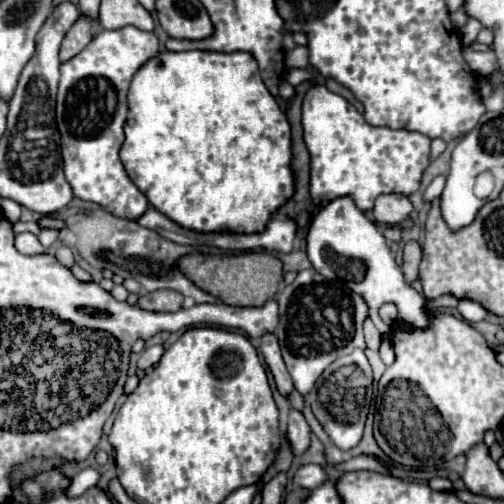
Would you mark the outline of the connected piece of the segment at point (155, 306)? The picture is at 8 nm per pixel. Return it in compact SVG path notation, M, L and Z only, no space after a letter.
M156 290L140 296L136 302L138 308L142 310L152 310L152 312L176 312L182 306L184 296L174 292L174 290Z

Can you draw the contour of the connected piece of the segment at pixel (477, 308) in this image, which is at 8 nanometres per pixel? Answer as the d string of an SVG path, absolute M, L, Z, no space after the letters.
M460 300L458 304L458 312L464 316L466 322L480 322L486 316L486 308L482 308L478 302L474 300Z

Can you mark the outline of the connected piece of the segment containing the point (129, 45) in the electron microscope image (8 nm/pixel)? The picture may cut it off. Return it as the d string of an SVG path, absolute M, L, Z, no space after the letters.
M134 26L120 30L102 30L74 58L60 64L60 86L56 100L56 124L62 136L62 160L68 184L76 198L100 204L118 218L140 218L146 208L146 196L128 178L118 150L124 142L122 126L126 122L126 94L132 76L158 54L158 38Z

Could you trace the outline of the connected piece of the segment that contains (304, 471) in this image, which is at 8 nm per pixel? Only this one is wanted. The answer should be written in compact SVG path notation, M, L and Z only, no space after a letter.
M318 464L302 466L294 476L294 482L302 488L308 488L308 490L314 490L314 488L322 486L326 480L328 480L328 474L326 474L324 466L318 466Z

